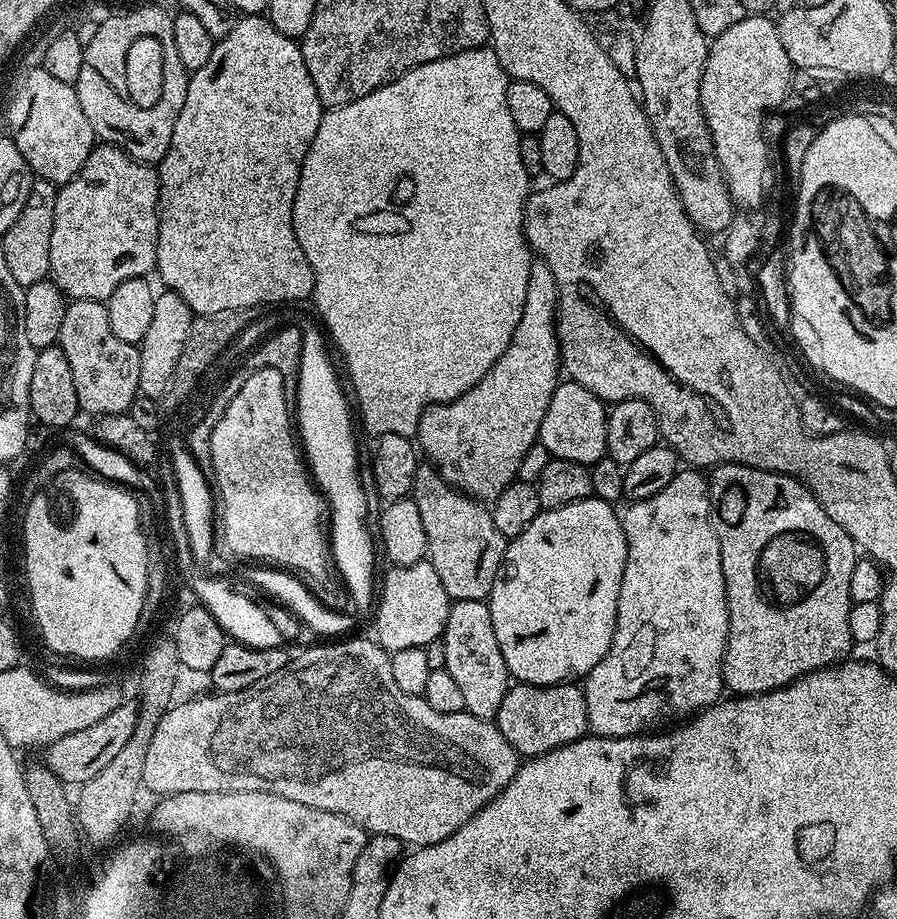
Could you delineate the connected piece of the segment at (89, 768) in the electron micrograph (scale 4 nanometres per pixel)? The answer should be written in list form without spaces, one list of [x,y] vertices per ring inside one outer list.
[[[121,702],[117,708],[110,710],[106,718],[94,722],[94,726],[86,726],[86,730],[77,730],[65,737],[58,738],[43,749],[42,764],[57,776],[65,786],[79,786],[94,778],[114,757],[130,742],[130,734],[134,734],[138,722],[138,708],[135,703]]]

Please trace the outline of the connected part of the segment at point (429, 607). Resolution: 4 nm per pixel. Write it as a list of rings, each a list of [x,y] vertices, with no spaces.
[[[423,559],[410,566],[392,566],[387,570],[389,572],[384,576],[384,589],[379,589],[378,603],[374,608],[374,636],[380,647],[391,654],[407,648],[423,648],[430,642],[441,639],[450,601],[446,590],[442,590],[442,582],[438,579],[434,566]]]

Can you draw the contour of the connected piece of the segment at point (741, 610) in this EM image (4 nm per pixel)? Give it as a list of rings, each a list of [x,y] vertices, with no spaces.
[[[717,464],[708,476],[708,493],[712,503],[712,525],[718,534],[718,546],[722,554],[722,578],[726,582],[726,602],[728,603],[728,641],[724,647],[724,687],[729,693],[741,696],[753,696],[759,692],[769,692],[775,688],[786,686],[800,676],[819,668],[828,668],[838,664],[853,651],[854,645],[850,634],[850,610],[853,603],[850,598],[850,574],[858,559],[856,544],[822,510],[822,506],[814,498],[814,494],[806,485],[801,484],[794,476],[786,476],[782,472],[768,472],[765,468],[751,468],[745,464]]]

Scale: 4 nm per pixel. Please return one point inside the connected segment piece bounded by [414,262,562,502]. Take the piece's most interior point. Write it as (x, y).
(476, 441)

